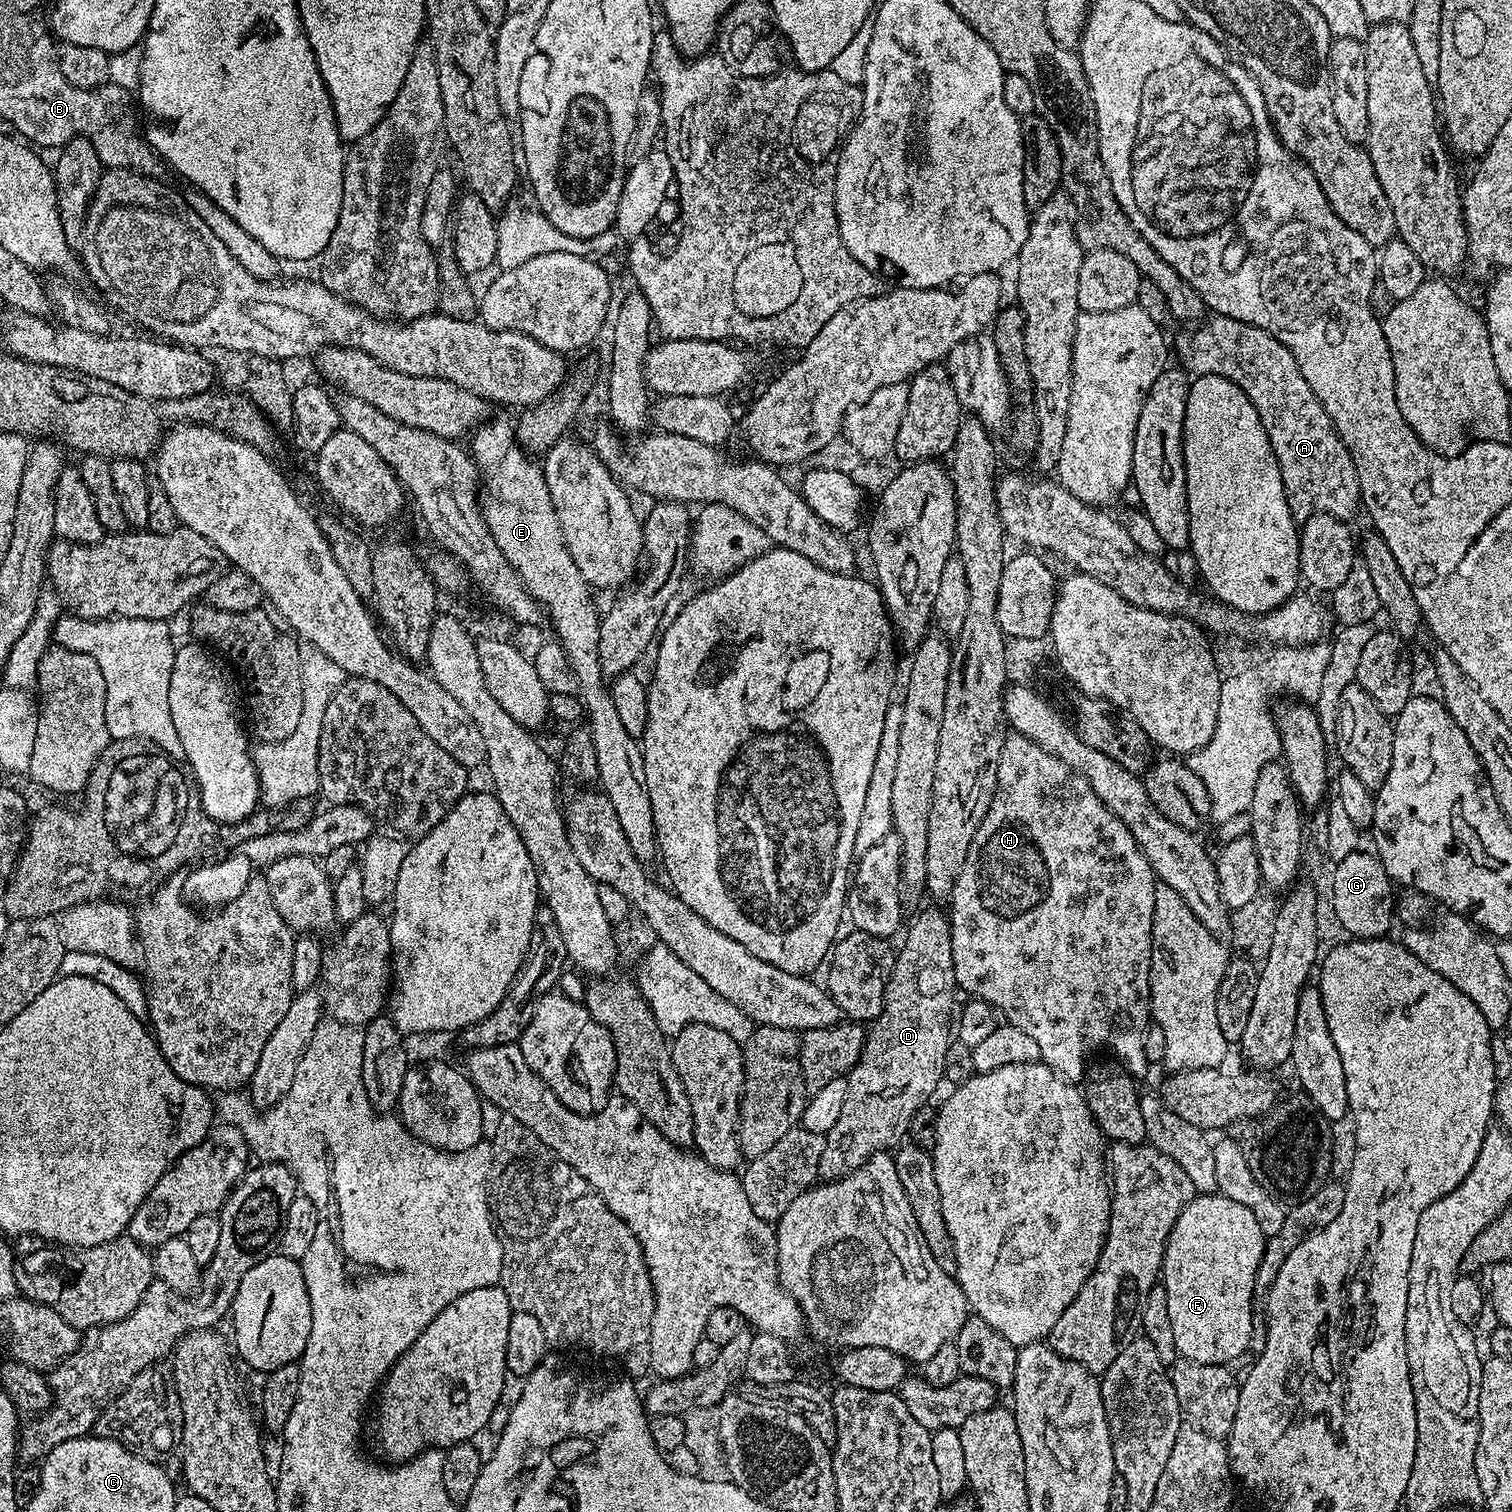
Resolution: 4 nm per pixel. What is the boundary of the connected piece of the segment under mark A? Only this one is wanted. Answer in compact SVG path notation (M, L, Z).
M1209 315L1203 322L1184 330L1176 340L1174 352L1180 355L1179 363L1193 377L1221 376L1237 384L1254 402L1254 410L1258 410L1258 418L1262 418L1262 426L1266 430L1266 438L1270 438L1270 446L1274 450L1274 458L1278 458L1278 466L1282 474L1282 490L1286 502L1292 511L1292 517L1298 522L1309 520L1315 512L1328 512L1345 522L1351 521L1356 508L1361 507L1358 474L1354 470L1354 462L1346 450L1336 427L1326 414L1322 402L1310 390L1306 378L1302 378L1302 370L1298 370L1298 362L1294 362L1294 354L1278 342L1266 330L1258 326L1250 326L1246 322L1238 322L1234 318Z

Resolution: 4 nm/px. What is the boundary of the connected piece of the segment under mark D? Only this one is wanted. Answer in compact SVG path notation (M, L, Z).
M928 908L906 932L907 928L903 933L904 945L896 952L896 961L888 979L882 1014L871 1021L860 1060L846 1077L848 1085L842 1114L824 1136L825 1149L817 1170L821 1181L841 1180L843 1176L858 1170L872 1156L895 1149L908 1135L910 1118L914 1118L920 1107L933 1099L931 1096L935 1094L940 1080L942 1084L945 1079L944 1063L950 1055L950 1025L954 1020L952 1003L958 997L952 957L952 922L945 913L943 916L938 909Z

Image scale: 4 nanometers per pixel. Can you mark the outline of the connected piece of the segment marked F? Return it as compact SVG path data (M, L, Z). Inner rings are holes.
M1198 1194L1178 1214L1164 1251L1162 1286L1166 1290L1166 1314L1170 1316L1174 1346L1183 1359L1228 1366L1247 1350L1252 1340L1252 1295L1258 1292L1256 1275L1265 1239L1246 1206L1219 1194Z

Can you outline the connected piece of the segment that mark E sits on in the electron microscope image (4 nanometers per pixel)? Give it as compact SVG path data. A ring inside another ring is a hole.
M492 418L471 433L471 440L470 455L480 469L486 492L488 488L488 501L485 499L482 504L484 520L488 523L494 542L498 542L498 550L502 550L506 562L514 566L526 591L542 605L551 627L554 629L558 624L600 624L601 613L596 612L595 602L588 597L590 585L586 578L582 578L578 566L574 566L570 550L566 550L562 526L558 526L556 507L546 486L544 469L517 444L515 427L504 420Z

